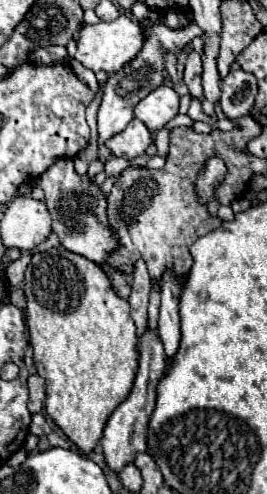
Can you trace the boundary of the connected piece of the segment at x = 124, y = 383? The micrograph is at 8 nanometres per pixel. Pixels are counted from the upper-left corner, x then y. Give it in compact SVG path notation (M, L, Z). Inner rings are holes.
M55 247L31 257L25 271L23 291L27 297L25 323L33 347L33 361L37 375L47 385L45 411L83 453L89 453L101 439L103 427L113 409L129 395L135 379L139 353L137 329L129 315L129 301L117 295L109 275L99 265L81 255L69 253L65 247Z

